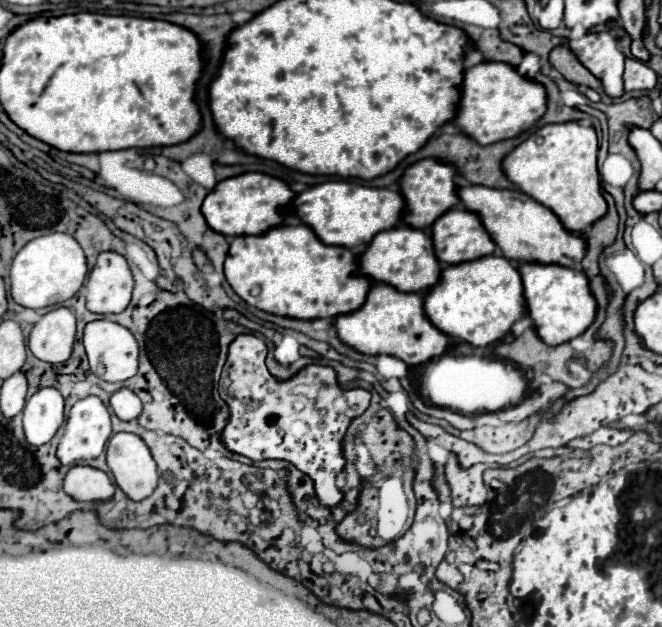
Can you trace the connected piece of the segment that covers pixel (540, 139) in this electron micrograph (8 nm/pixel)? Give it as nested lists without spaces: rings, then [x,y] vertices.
[[[563,122],[563,124],[547,124],[543,128],[537,128],[525,142],[521,142],[505,160],[503,160],[503,170],[507,178],[527,196],[537,200],[539,204],[547,206],[553,210],[563,226],[569,232],[583,234],[587,232],[599,218],[607,214],[607,202],[603,198],[601,190],[601,178],[597,170],[597,152],[599,152],[599,142],[593,126],[581,126],[577,122]]]

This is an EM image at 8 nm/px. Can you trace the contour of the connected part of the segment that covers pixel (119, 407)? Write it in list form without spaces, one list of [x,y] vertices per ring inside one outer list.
[[[119,388],[117,392],[113,392],[109,404],[121,420],[135,420],[141,414],[141,400],[129,388]]]

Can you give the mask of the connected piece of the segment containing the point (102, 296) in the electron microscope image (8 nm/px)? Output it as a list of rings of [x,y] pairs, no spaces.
[[[101,252],[87,278],[87,308],[97,314],[123,312],[131,300],[133,274],[127,258],[117,252]]]

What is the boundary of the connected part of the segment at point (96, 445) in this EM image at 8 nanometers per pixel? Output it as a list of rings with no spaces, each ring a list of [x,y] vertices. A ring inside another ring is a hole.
[[[87,396],[71,408],[57,456],[61,464],[97,458],[103,452],[109,436],[111,418],[105,404],[97,396]]]

